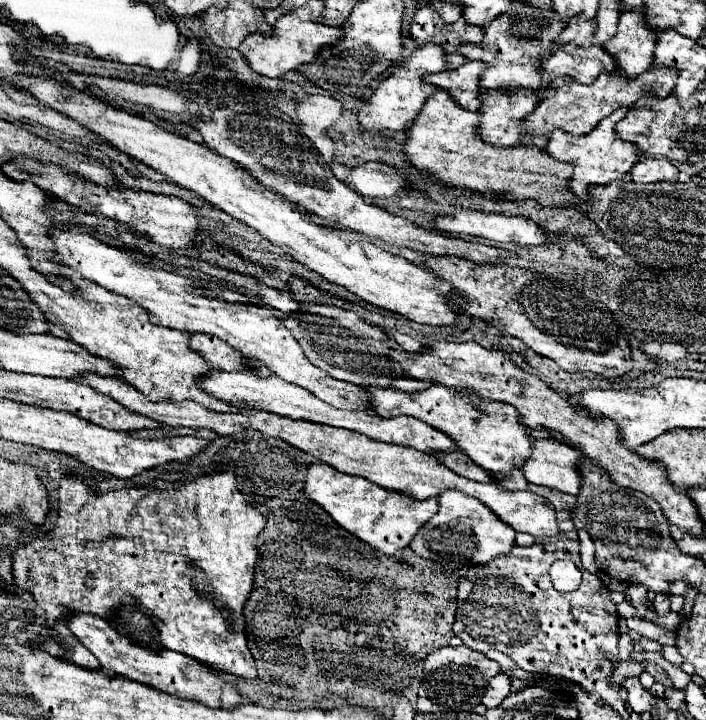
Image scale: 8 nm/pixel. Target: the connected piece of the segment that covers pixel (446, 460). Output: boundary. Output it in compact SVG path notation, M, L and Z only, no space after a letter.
M435 451L433 457L437 461L441 461L445 467L449 467L451 471L455 471L457 475L461 477L467 477L467 479L475 479L475 481L491 481L489 473L481 467L477 467L475 463L471 463L471 459L467 455L463 455L461 451Z

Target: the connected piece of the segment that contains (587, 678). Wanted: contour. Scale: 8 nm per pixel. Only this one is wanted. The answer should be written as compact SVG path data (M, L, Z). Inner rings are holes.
M535 543L531 547L513 547L507 555L495 557L491 563L471 567L465 575L459 575L457 579L457 611L455 611L455 623L453 633L471 649L477 649L481 653L489 649L501 649L505 655L517 661L521 669L527 671L527 643L535 639L535 631L539 635L539 671L563 677L567 681L573 681L581 685L587 691L597 691L607 701L607 687L609 687L609 675L613 673L613 665L619 661L619 627L617 627L617 611L615 603L609 597L609 589L603 587L603 583L591 575L589 571L583 571L583 581L577 591L571 593L559 593L553 589L549 579L549 567L557 559L569 559L567 551L555 551L545 543ZM601 649L607 653L611 651L611 659L601 657Z

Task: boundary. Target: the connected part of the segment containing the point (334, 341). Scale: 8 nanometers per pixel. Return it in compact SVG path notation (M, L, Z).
M305 303L303 313L287 315L285 327L301 345L305 357L335 379L349 381L355 385L379 385L391 387L391 381L405 377L403 367L391 359L389 351L397 349L399 343L379 327L365 323L357 313L345 311L335 305Z

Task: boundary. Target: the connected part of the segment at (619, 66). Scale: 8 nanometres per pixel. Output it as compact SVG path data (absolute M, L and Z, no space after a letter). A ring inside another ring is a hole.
M629 11L619 17L617 33L603 49L615 59L615 71L621 77L635 79L651 67L655 39L655 31L643 27L643 15Z

